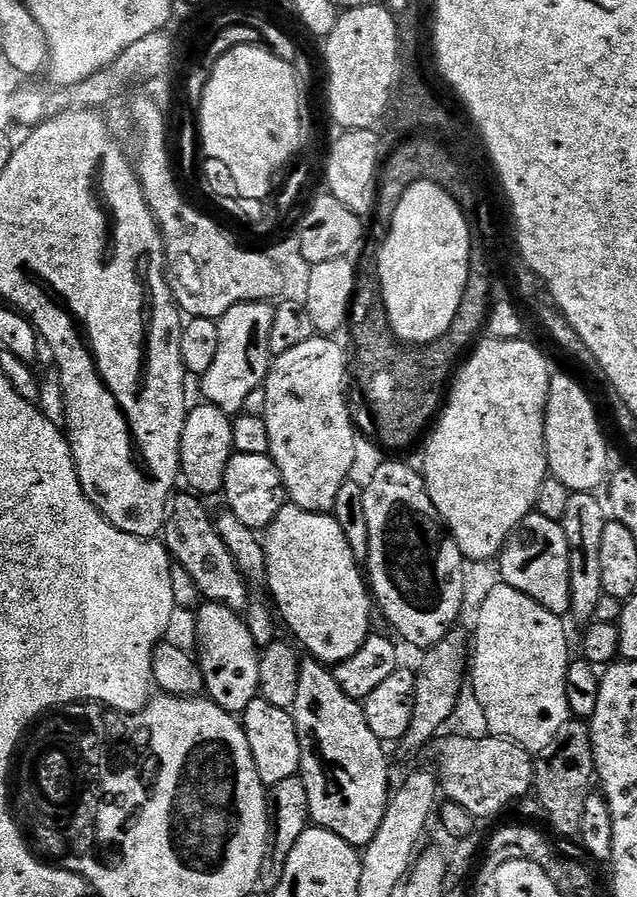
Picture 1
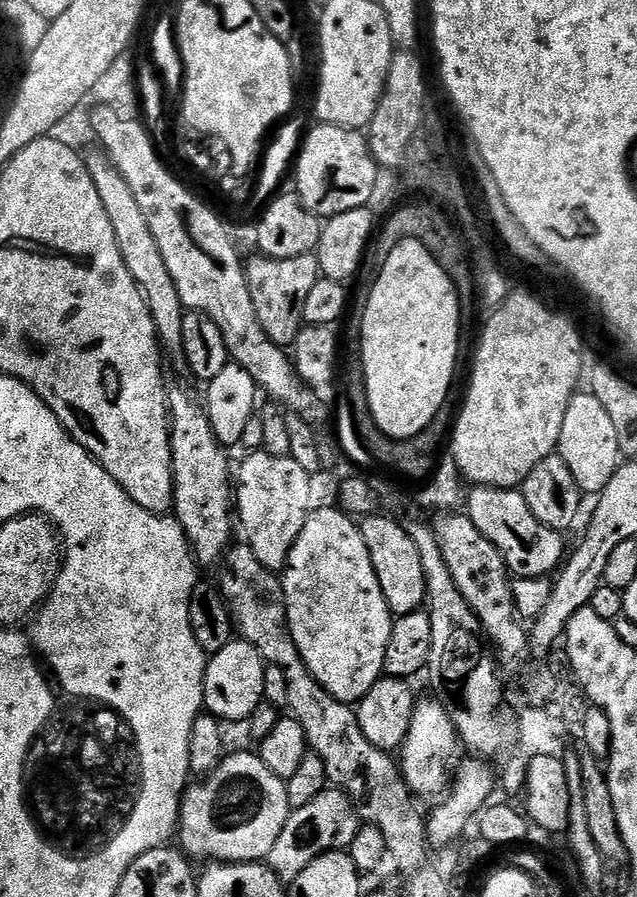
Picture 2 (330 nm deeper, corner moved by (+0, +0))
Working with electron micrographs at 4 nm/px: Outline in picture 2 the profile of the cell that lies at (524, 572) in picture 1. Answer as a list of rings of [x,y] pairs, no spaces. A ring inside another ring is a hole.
[[[486,484],[473,487],[467,493],[466,515],[501,552],[509,573],[525,580],[539,580],[553,575],[566,559],[561,533],[550,530],[530,514],[523,491],[515,488],[491,488]]]

